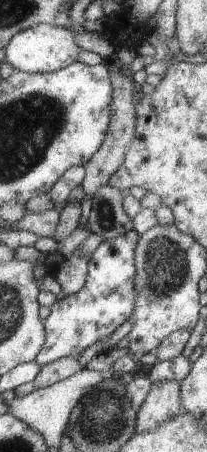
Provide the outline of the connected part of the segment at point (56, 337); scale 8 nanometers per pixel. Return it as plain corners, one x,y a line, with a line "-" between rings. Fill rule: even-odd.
134,229
126,234
118,236
112,240
106,240
90,255
90,270
87,273
87,284
78,293
71,295
61,295
50,307
50,314
46,322
47,338
46,344
40,350
35,361
38,366
50,365
51,362
58,361
59,358
78,358
91,346
100,345
104,338
110,338
120,326
135,314
135,302
137,301
136,276
138,274
135,266
135,250
139,244
139,232

